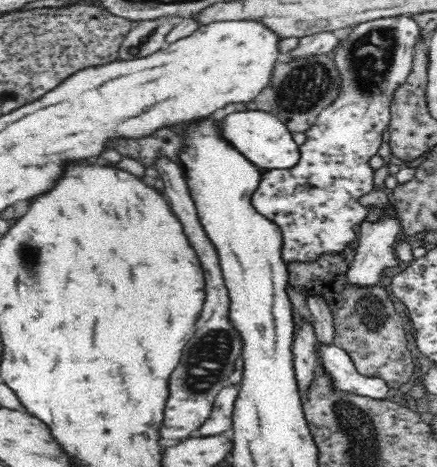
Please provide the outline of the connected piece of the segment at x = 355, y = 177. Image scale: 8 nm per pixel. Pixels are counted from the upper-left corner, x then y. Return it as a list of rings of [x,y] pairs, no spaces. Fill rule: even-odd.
[[[392,16],[378,18],[372,22],[362,22],[346,30],[344,40],[332,52],[336,70],[340,74],[340,94],[338,98],[320,112],[316,124],[306,132],[306,142],[300,146],[300,162],[290,170],[264,170],[260,186],[252,194],[254,208],[276,222],[282,230],[284,246],[282,258],[290,262],[312,262],[320,254],[344,252],[350,242],[358,236],[358,226],[366,220],[372,208],[360,206],[360,198],[374,190],[374,170],[368,166],[370,158],[378,154],[382,144],[382,134],[390,126],[390,104],[392,96],[406,82],[414,64],[414,48],[420,38],[420,26],[412,16]]]

